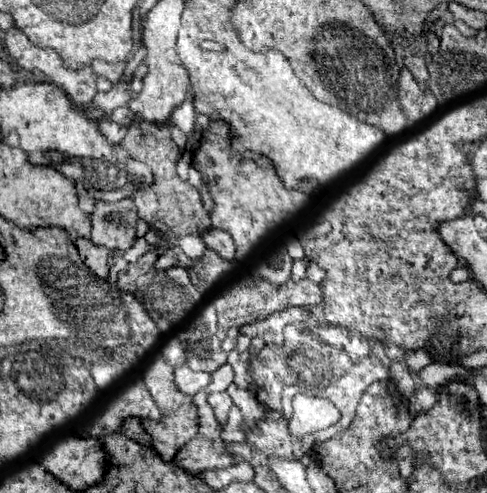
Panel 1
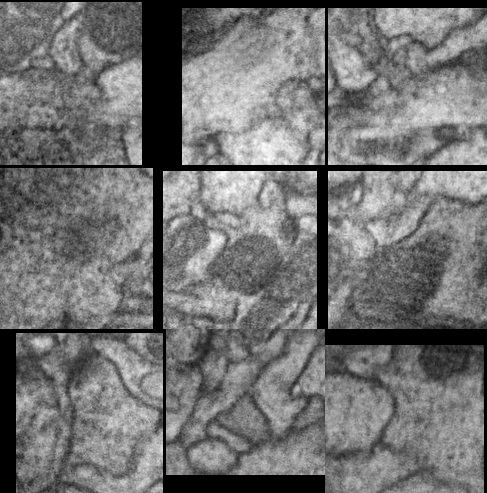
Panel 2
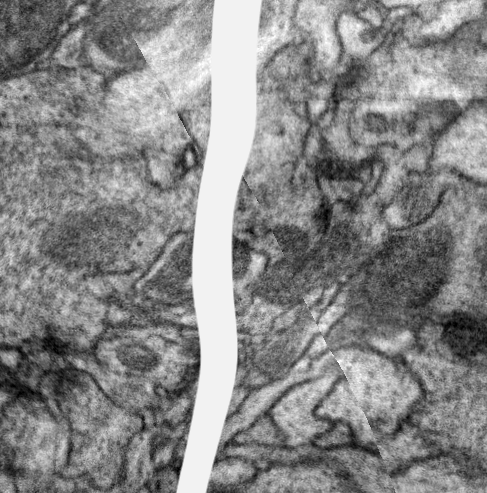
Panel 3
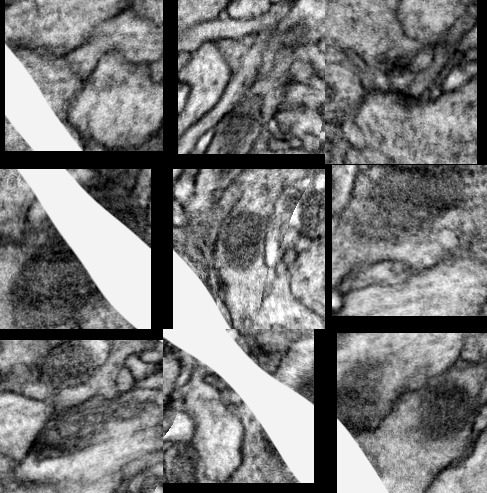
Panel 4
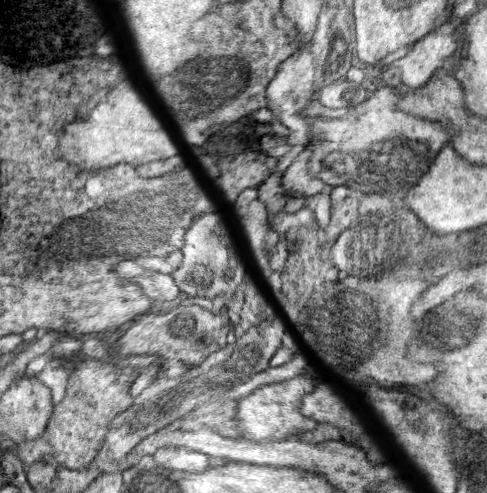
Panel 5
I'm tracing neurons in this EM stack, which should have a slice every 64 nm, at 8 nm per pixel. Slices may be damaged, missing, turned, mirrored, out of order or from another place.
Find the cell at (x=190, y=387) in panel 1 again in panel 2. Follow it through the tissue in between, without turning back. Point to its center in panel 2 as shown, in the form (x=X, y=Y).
(x=271, y=349)

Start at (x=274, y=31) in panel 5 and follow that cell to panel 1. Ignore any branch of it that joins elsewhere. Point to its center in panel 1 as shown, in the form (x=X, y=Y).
(x=269, y=111)

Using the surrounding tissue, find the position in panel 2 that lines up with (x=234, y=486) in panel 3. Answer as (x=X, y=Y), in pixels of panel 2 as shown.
(x=217, y=467)

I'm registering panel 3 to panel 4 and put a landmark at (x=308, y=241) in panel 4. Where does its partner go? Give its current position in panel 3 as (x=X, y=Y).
(x=241, y=240)

